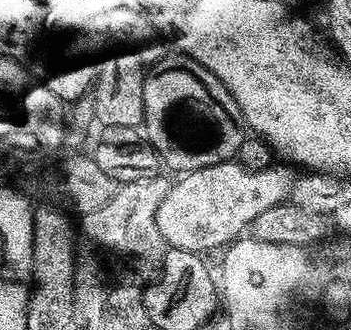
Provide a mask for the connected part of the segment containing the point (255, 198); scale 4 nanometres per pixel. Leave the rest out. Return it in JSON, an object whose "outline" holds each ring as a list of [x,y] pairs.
{"outline":[[[240,165],[209,171],[189,171],[179,178],[168,191],[165,190],[155,210],[158,227],[173,248],[208,249],[211,243],[224,243],[232,238],[235,240],[241,234],[239,231],[250,226],[256,214],[258,219],[269,206],[268,179],[252,174]]]}

